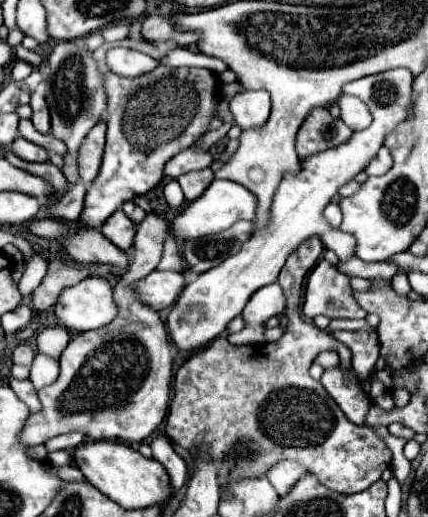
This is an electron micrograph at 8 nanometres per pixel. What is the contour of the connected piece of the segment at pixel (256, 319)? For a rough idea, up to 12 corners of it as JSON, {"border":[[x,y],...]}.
{"border":[[281,286],[257,290],[243,310],[245,330],[229,334],[235,346],[263,344],[263,324],[285,310]]}

